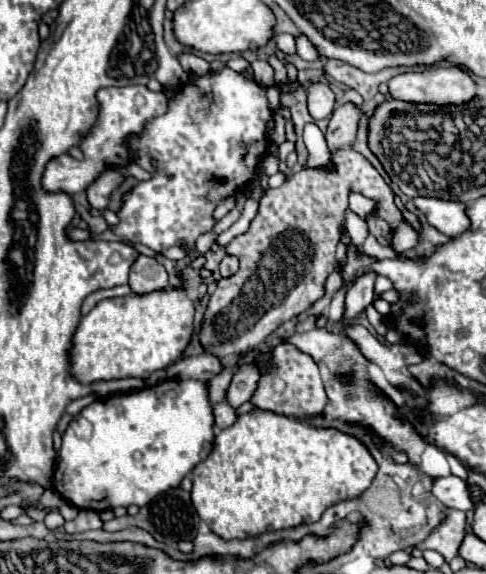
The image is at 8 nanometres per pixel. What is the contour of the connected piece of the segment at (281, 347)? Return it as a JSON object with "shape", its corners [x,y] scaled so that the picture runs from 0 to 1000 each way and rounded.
{"shape":[[[593,589],[572,599],[560,613],[560,634],[564,641],[535,655],[531,666],[531,679],[519,690],[519,704],[564,718],[564,721],[580,721],[580,725],[597,725],[609,732],[634,732],[634,728],[663,728],[667,725],[667,711],[671,711],[671,683],[667,683],[667,666],[658,659],[654,638],[642,627],[642,620],[621,617],[605,599],[593,596]]]}

